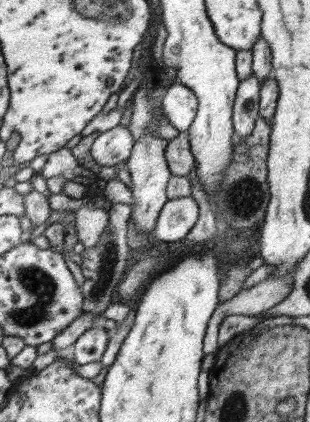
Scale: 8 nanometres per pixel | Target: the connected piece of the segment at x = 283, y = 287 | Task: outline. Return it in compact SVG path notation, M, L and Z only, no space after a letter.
M289 275L282 277L268 277L258 284L237 293L231 300L217 305L203 338L203 354L217 354L219 350L218 333L223 318L231 314L243 314L243 316L258 316L269 312L277 303L288 295L294 287L294 279Z

